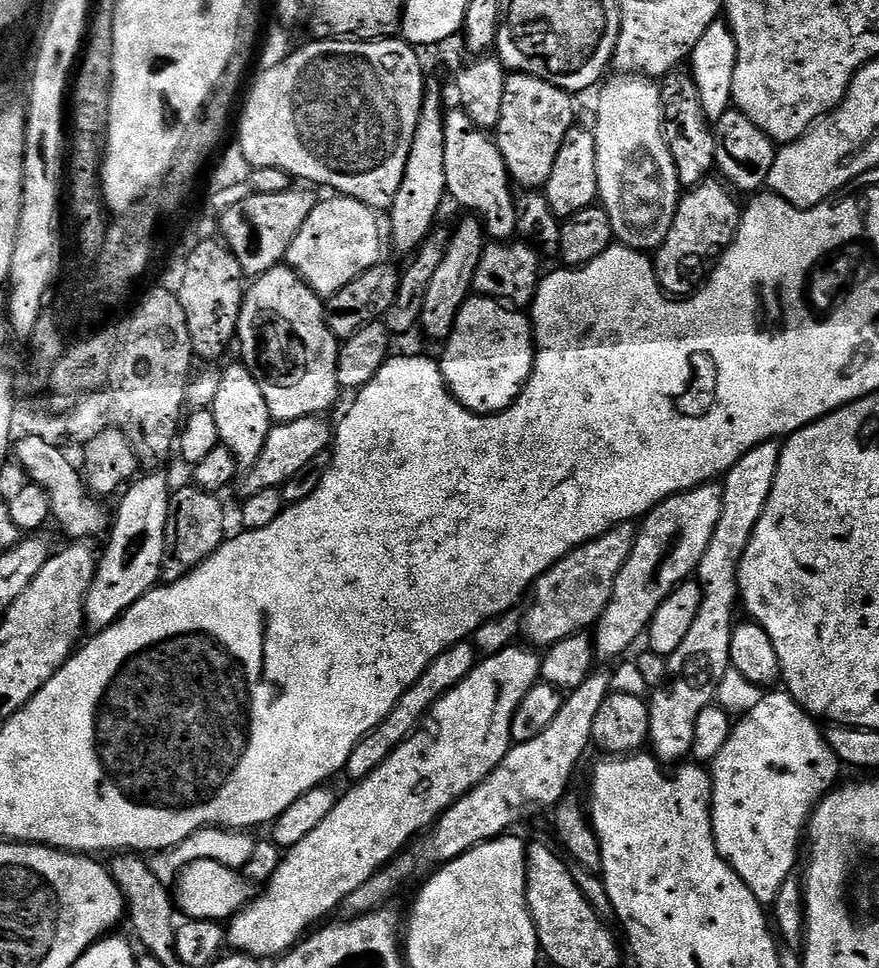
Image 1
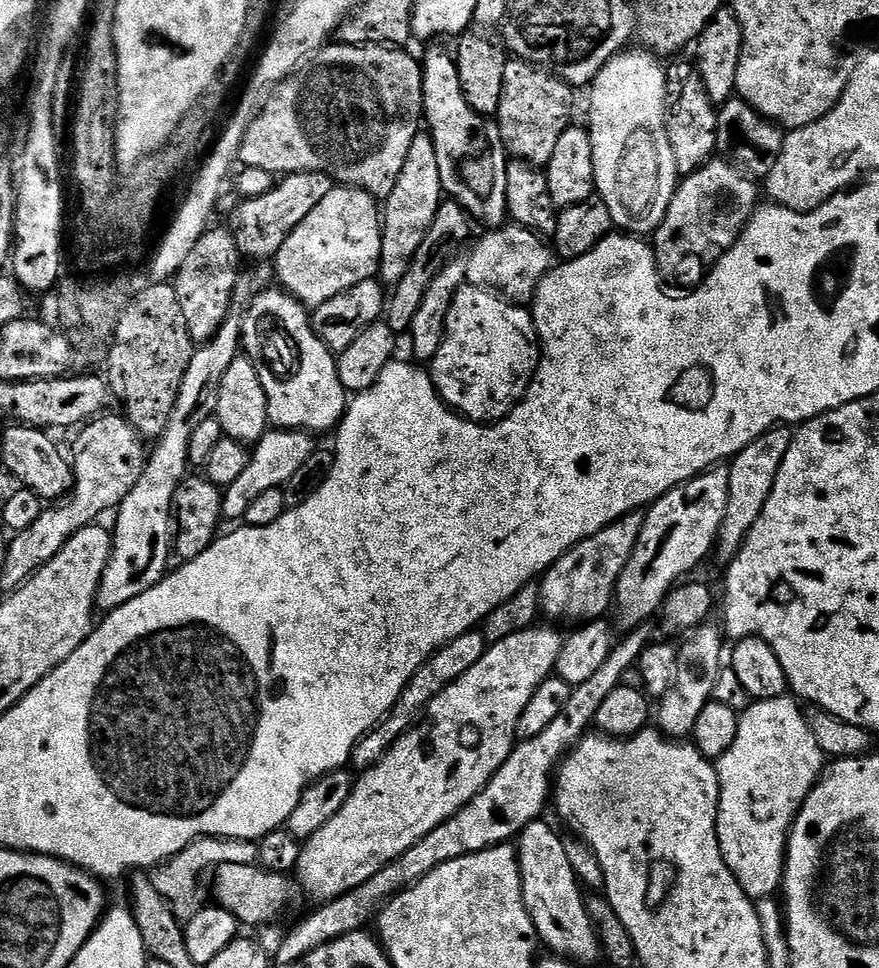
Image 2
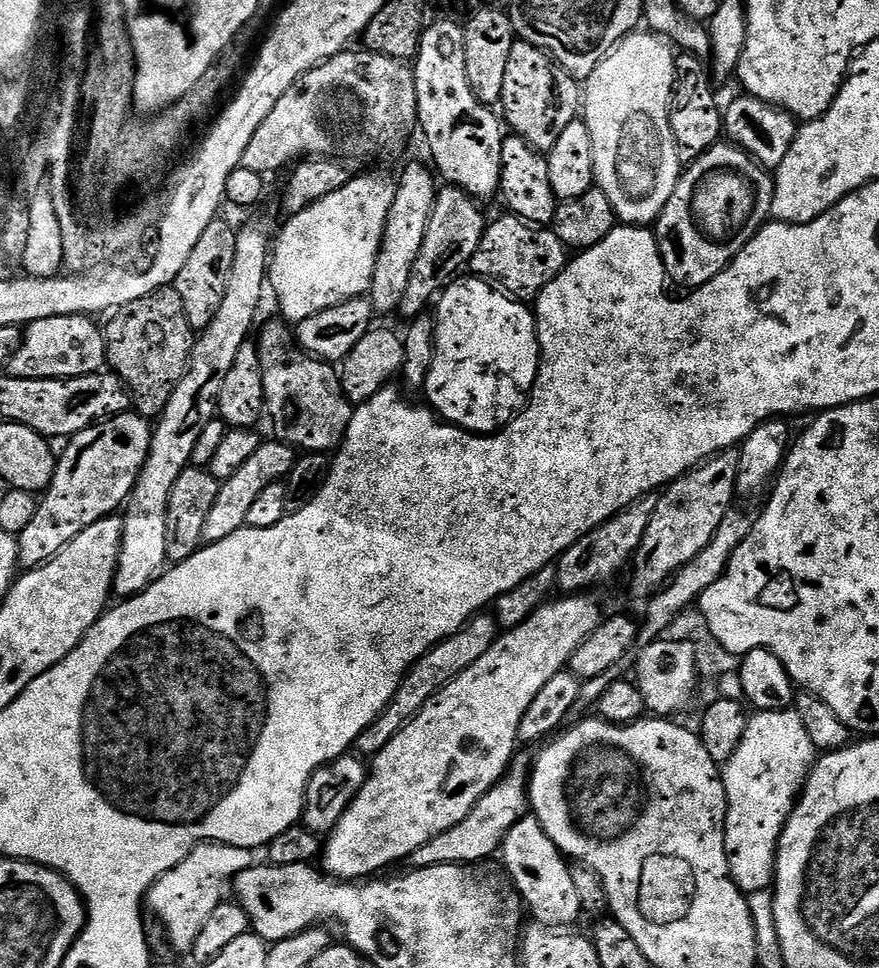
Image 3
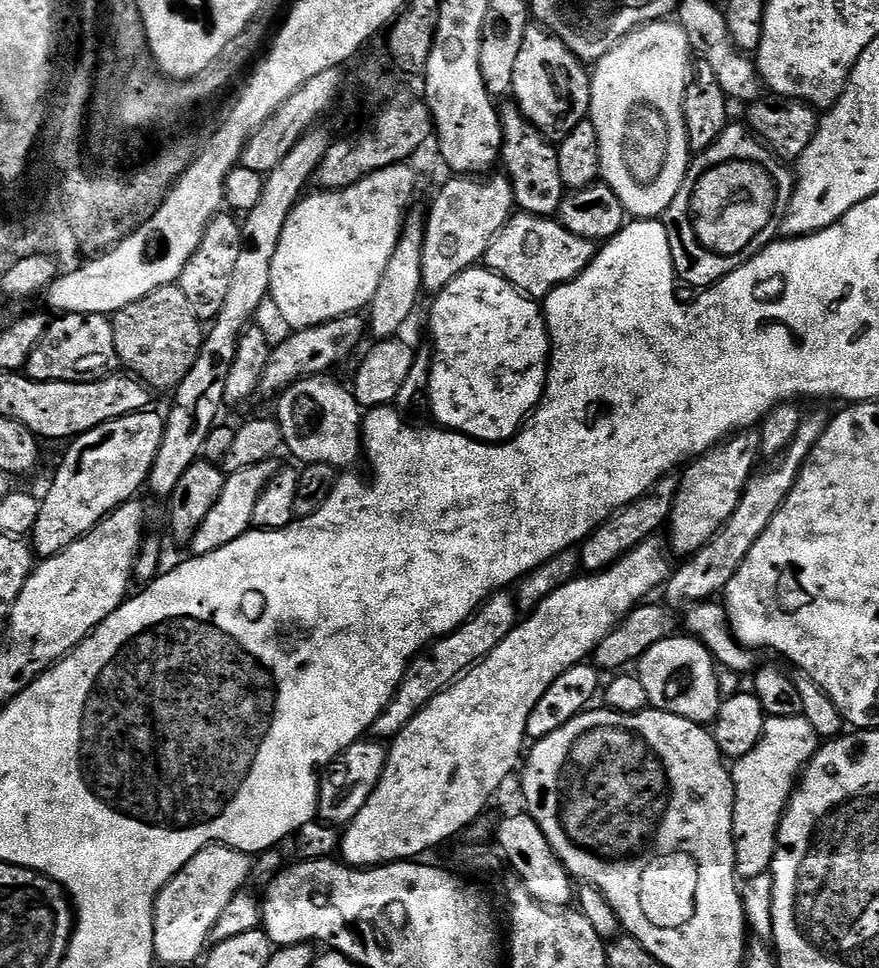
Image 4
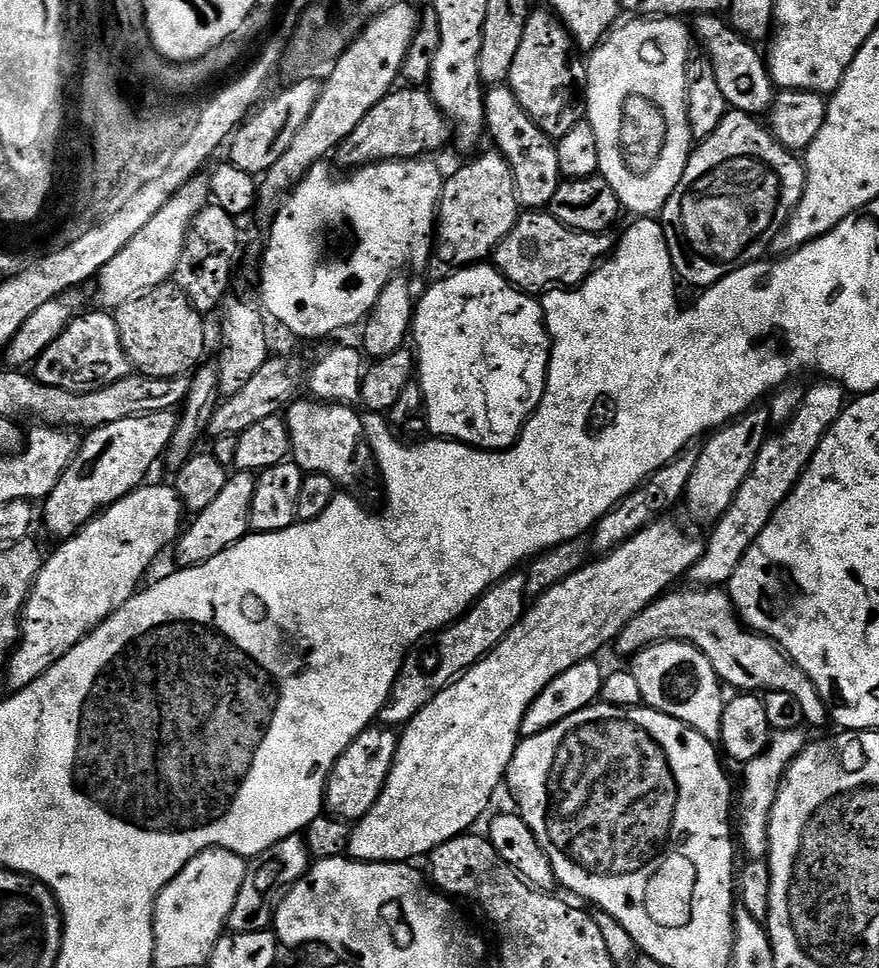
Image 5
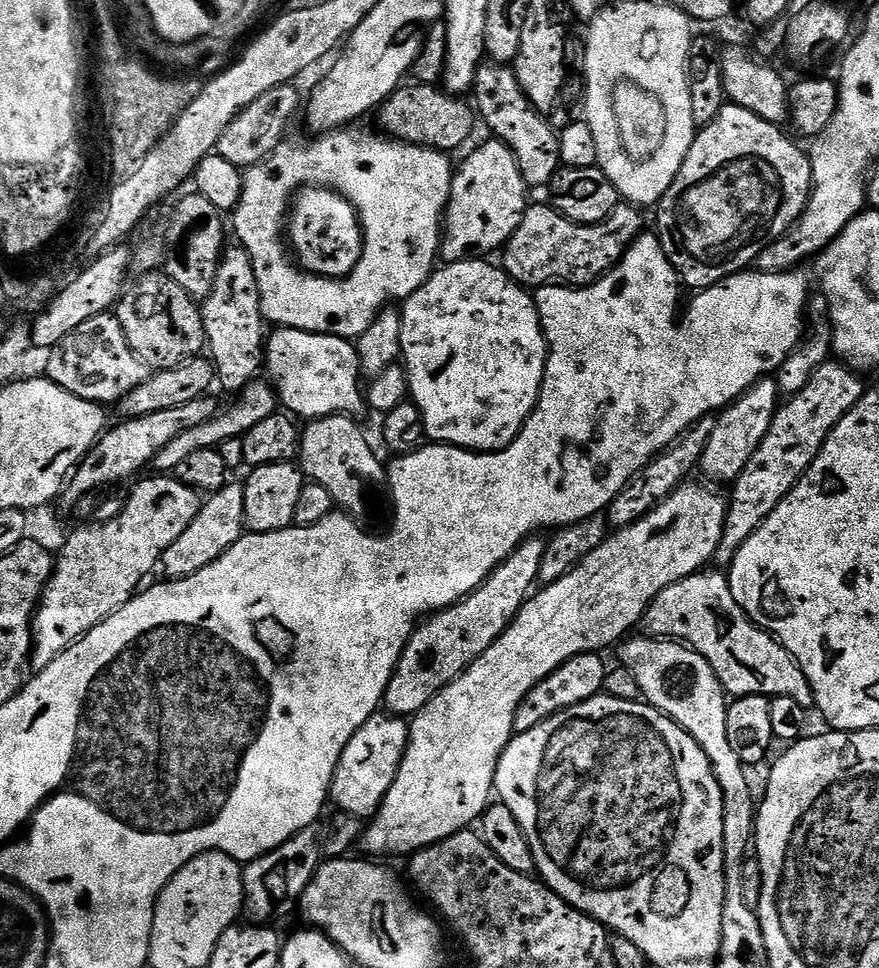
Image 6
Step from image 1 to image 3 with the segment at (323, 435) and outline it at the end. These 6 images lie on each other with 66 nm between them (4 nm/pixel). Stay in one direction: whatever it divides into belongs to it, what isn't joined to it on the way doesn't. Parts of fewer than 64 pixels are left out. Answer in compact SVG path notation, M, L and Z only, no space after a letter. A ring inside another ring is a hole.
M275 438L269 440L269 444L268 441L260 443L258 450L254 450L254 455L243 464L238 474L234 474L234 478L221 483L218 502L214 502L214 507L210 510L209 517L206 518L206 526L203 527L204 544L222 542L222 538L230 538L230 534L245 527L248 523L250 506L254 506L258 494L262 494L266 486L283 481L292 473L292 468L298 459L297 449L291 444L285 444L283 440Z

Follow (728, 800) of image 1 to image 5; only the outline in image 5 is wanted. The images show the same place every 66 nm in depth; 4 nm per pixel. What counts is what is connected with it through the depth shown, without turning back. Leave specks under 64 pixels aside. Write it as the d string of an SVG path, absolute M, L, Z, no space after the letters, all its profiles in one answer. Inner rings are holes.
M798 728L775 733L769 739L767 750L743 765L744 785L738 788L738 844L749 861L763 860L768 855L768 823L772 807L788 767L806 747L804 734Z

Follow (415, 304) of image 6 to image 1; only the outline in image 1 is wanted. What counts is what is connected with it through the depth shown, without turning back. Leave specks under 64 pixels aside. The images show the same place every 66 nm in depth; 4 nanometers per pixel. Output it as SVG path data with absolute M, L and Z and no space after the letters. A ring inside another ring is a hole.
M475 294L469 295L462 310L458 310L458 318L443 348L444 353L438 356L438 363L448 391L459 404L477 416L494 416L507 410L524 392L536 361L536 341L531 319L523 311L506 308L496 300Z

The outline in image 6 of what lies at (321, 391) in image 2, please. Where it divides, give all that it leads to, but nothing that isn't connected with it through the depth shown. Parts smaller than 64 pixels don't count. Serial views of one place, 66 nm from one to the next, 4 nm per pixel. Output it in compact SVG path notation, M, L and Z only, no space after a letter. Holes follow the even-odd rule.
M347 415L309 419L302 428L298 457L299 467L305 477L313 484L326 486L332 495L333 505L339 506L353 518L367 514L372 491L386 484L385 465L380 465L371 442L364 437L359 426L353 417Z

